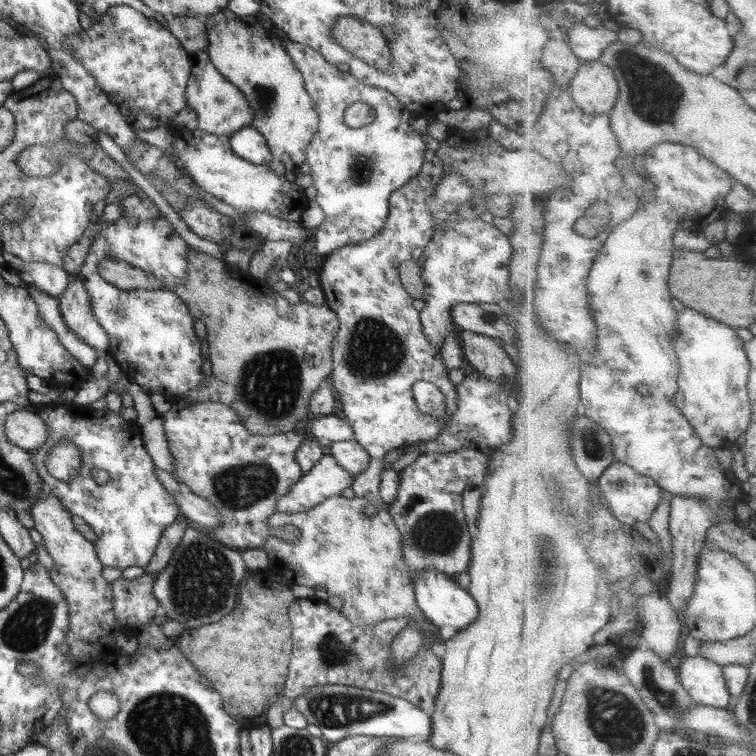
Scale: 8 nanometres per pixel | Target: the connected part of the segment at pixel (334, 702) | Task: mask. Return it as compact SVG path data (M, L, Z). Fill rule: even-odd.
M335 684L312 686L295 698L293 708L302 713L309 724L319 726L322 738L330 744L356 735L398 739L420 736L428 741L432 733L432 720L426 710L379 691Z

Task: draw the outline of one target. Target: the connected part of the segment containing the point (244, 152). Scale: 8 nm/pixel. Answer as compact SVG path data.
M252 126L237 130L229 139L233 152L251 164L268 165L274 160L264 135Z

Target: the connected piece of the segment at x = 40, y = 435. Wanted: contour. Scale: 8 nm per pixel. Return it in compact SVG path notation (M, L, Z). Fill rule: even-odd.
M33 408L12 412L5 421L6 438L24 450L38 449L48 443L46 424Z

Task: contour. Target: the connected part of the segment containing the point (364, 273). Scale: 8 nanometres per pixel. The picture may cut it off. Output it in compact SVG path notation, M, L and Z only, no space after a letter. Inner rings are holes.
M426 150L420 173L410 180L403 188L396 190L389 198L389 216L384 228L372 238L335 248L323 258L323 266L318 271L320 289L323 289L325 303L336 312L340 328L332 342L331 381L338 400L342 404L342 412L353 428L354 441L370 455L368 467L354 477L352 490L358 498L370 500L368 508L374 512L378 504L382 504L379 484L382 471L387 467L384 456L392 449L406 449L412 443L434 441L444 430L446 422L456 412L458 393L456 387L448 379L449 370L444 365L439 348L434 347L428 335L422 330L419 311L412 305L412 296L402 287L399 276L399 264L404 261L421 261L425 256L426 245L434 234L435 221L426 207L428 196L434 193L445 171L441 159L432 150ZM418 381L435 384L445 396L444 418L423 413L413 397L413 384Z

